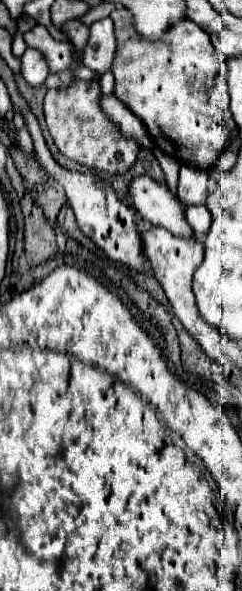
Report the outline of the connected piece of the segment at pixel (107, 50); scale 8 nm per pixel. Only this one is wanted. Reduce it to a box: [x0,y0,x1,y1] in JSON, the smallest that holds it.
[83,17,117,73]

